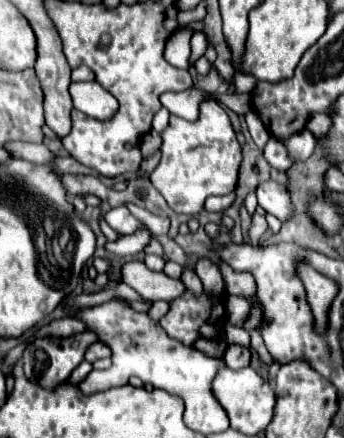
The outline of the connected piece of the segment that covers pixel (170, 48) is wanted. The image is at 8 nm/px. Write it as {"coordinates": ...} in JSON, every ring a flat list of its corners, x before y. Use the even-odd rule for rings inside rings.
{"coordinates":[[182,28,178,30,168,42,166,42,166,50,164,50,164,58,172,66,180,69,189,69,190,66,190,38,192,38,192,30]]}

